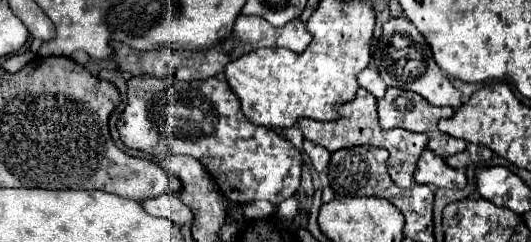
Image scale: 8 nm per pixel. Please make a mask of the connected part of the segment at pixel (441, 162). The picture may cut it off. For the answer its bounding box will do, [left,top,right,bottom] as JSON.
[415,149,467,189]

